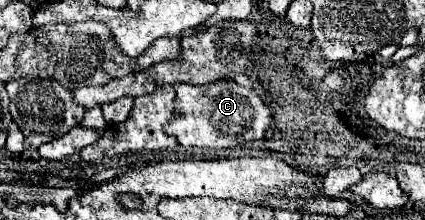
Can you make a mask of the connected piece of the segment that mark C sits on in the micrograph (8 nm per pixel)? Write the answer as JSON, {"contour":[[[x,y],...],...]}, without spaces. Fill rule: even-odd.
{"contour":[[[216,81],[210,85],[188,85],[174,83],[176,89],[176,115],[174,121],[164,127],[166,135],[176,137],[182,147],[204,147],[204,149],[232,149],[258,141],[264,137],[268,123],[268,107],[248,87],[240,87],[232,81]]]}

